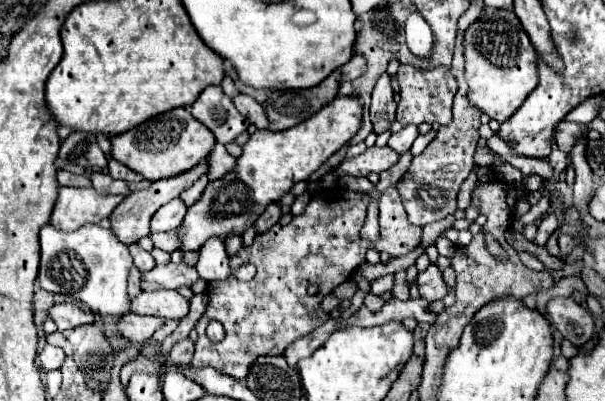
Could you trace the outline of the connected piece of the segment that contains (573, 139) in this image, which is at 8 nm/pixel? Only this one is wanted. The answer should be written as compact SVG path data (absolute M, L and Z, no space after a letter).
M561 121L561 125L555 127L555 143L561 151L569 153L575 143L579 143L583 137L587 137L589 127L583 123L569 123L569 121Z

